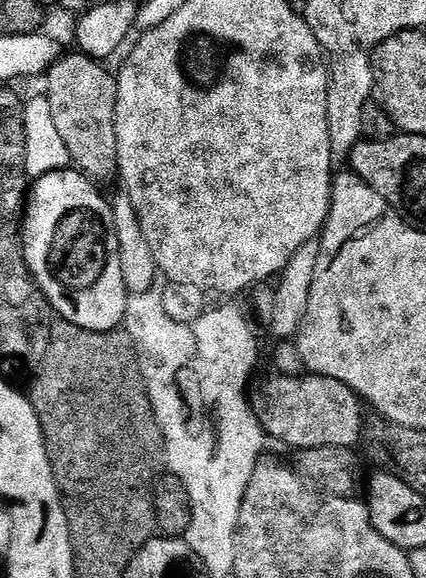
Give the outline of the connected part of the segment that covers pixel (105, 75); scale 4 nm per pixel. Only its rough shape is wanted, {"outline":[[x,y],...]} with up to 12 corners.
{"outline":[[62,55],[45,97],[86,176],[118,173],[117,80]]}

